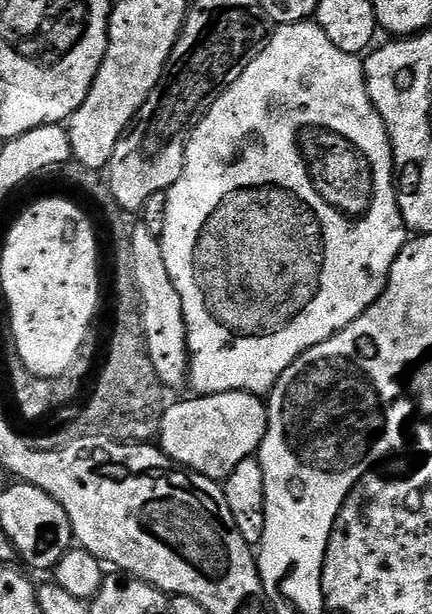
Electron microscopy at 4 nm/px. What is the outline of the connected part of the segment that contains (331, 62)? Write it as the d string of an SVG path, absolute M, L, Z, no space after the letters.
M315 21L285 23L277 26L269 34L264 48L260 50L258 57L254 57L254 61L250 61L250 65L246 65L242 77L238 77L238 81L234 81L230 89L222 92L218 101L214 101L214 105L206 113L206 117L198 126L192 128L182 177L178 177L178 181L174 181L174 185L166 193L166 225L158 238L162 257L166 261L166 270L170 273L170 281L174 281L178 297L182 297L184 324L188 330L188 383L196 395L248 391L251 395L263 396L271 392L278 377L282 377L282 373L290 369L290 365L299 355L306 353L314 345L322 345L322 341L334 337L342 329L346 329L346 325L358 321L358 317L362 317L362 313L366 313L366 309L370 309L370 305L378 301L378 297L386 289L398 253L410 238L400 207L388 207L388 203L382 201L378 193L372 196L372 203L364 219L351 223L335 217L336 210L321 202L320 196L312 192L312 187L308 187L308 179L304 179L304 167L300 167L300 159L296 159L296 147L292 147L292 131L300 127L344 131L344 135L356 139L374 161L382 161L382 165L392 165L392 142L378 109L372 104L364 80L361 56L342 53L342 49L338 49L338 45L334 45L330 37L322 33Z

